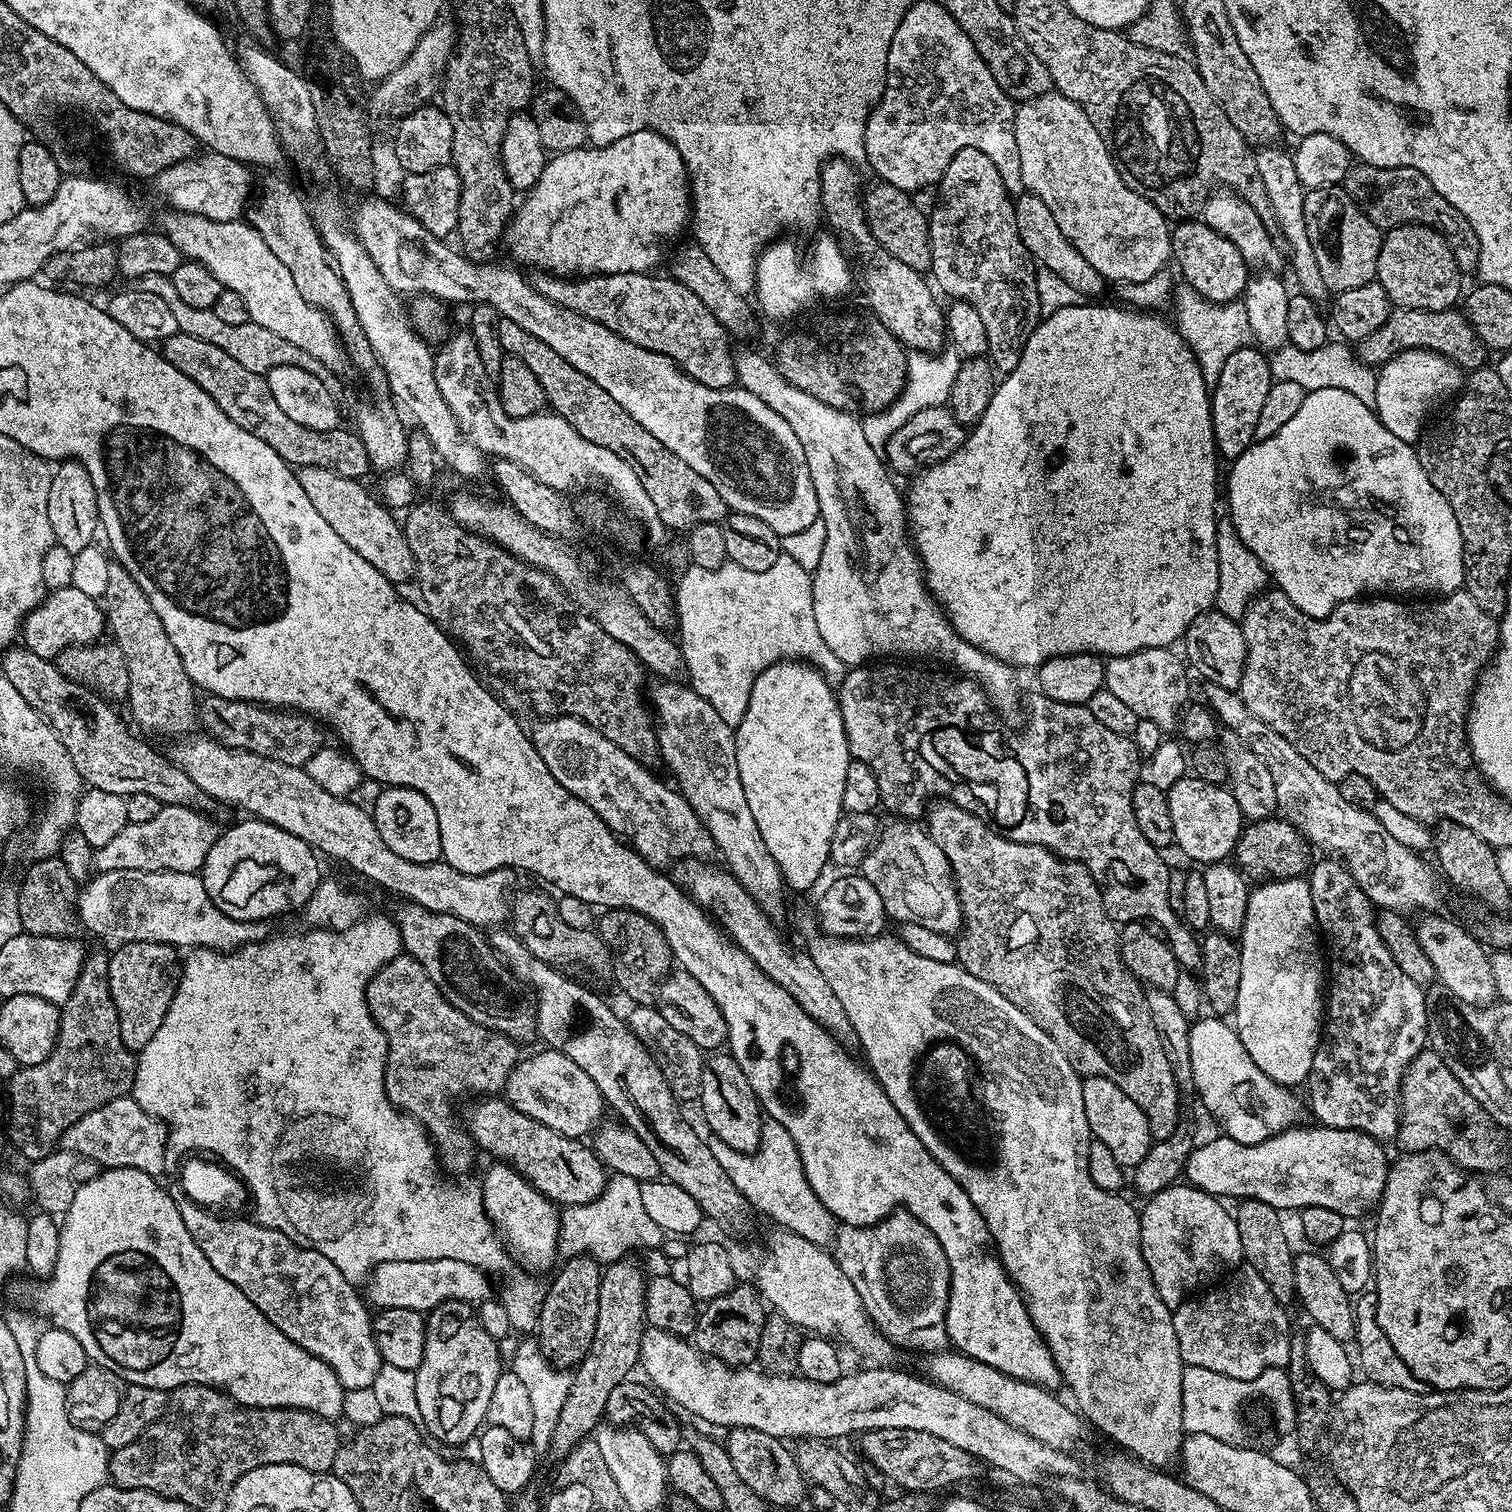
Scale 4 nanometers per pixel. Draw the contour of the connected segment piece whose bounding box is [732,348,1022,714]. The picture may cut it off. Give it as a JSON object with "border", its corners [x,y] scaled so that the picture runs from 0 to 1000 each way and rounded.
{"border":[[[495,230],[486,231],[484,241],[487,243],[487,254],[490,257],[496,258],[496,261],[501,261],[501,263],[504,263],[504,266],[507,266],[507,269],[509,269],[509,271],[512,271],[512,274],[516,274],[522,281],[522,284],[525,284],[525,287],[528,289],[528,292],[530,292],[530,298],[533,300],[533,308],[536,308],[536,319],[538,319],[538,324],[541,327],[542,344],[546,349],[545,360],[542,362],[542,371],[540,372],[540,376],[538,375],[537,378],[538,411],[541,411],[541,419],[544,419],[544,425],[546,425],[546,427],[549,427],[549,430],[552,430],[552,433],[554,433],[554,435],[557,435],[557,438],[560,440],[571,440],[580,435],[593,435],[590,435],[593,433],[617,434],[618,436],[622,437],[624,439],[630,439],[633,442],[633,443],[632,442],[633,445],[645,450],[651,456],[651,458],[653,459],[657,469],[659,472],[672,471],[674,468],[675,470],[675,452],[672,450],[673,442],[670,440],[664,438],[663,437],[657,435],[654,431],[650,431],[647,427],[644,427],[636,422],[630,416],[630,413],[628,413],[626,407],[624,407],[624,403],[622,402],[622,399],[614,391],[614,387],[611,383],[611,374],[608,372],[608,367],[604,358],[602,356],[602,347],[601,346],[599,329],[597,325],[593,323],[592,319],[589,317],[591,315],[589,314],[583,300],[578,295],[575,295],[575,292],[573,292],[573,287],[571,286],[569,276],[563,272],[554,271],[552,269],[546,269],[546,266],[538,263],[538,261],[533,261],[533,258],[528,258],[528,255],[525,255],[522,251],[517,250],[517,247],[513,244],[513,240],[509,236],[507,238],[503,233],[497,233]]]}

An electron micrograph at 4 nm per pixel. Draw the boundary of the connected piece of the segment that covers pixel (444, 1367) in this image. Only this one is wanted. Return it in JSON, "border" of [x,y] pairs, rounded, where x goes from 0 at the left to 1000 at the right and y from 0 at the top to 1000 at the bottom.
{"border":[[[286,866],[282,870],[280,899],[274,906],[276,933],[278,933],[276,939],[280,946],[286,953],[292,952],[294,955],[307,955],[312,949],[313,952],[318,946],[323,936],[324,925],[327,923],[327,917],[329,916],[332,907],[331,890],[321,881],[317,872],[302,874],[293,870],[292,868],[293,867]]]}

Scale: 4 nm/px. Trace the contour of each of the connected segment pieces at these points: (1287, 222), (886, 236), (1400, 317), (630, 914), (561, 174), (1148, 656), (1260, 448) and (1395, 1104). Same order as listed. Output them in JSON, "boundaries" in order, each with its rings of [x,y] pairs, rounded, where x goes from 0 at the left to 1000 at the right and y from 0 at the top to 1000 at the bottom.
{"boundaries":[[[[836,97],[831,101],[831,109],[832,115],[835,117],[835,121],[837,122],[837,129],[840,131],[840,136],[843,139],[844,145],[844,151],[845,153],[849,155],[849,159],[852,161],[852,167],[851,164],[851,172],[854,174],[854,180],[857,182],[857,188],[862,195],[866,196],[870,200],[874,199],[875,196],[879,195],[877,187],[874,187],[874,179],[872,179],[872,171],[869,171],[869,163],[866,163],[866,155],[864,155],[864,136],[862,136],[862,128],[864,125],[861,120],[858,120],[858,112],[856,112],[854,106],[855,101],[854,100],[849,101],[847,97]]],[[[585,120],[571,128],[572,146],[576,149],[580,162],[584,166],[589,167],[595,173],[599,173],[602,178],[609,181],[613,181],[616,177],[616,166],[615,165],[614,143],[603,133],[603,129],[593,123],[589,123]]],[[[921,203],[920,208],[917,210],[917,213],[914,216],[911,216],[911,218],[909,218],[909,221],[906,221],[903,225],[899,226],[896,228],[896,232],[897,236],[901,241],[905,242],[912,242],[916,241],[919,237],[922,237],[925,233],[929,233],[933,230],[942,230],[946,233],[950,233],[964,241],[967,245],[976,245],[982,243],[983,231],[981,228],[978,224],[978,221],[974,218],[974,214],[968,206],[963,204],[957,204],[953,206],[946,206],[946,205],[935,205],[935,204]]],[[[403,601],[396,606],[396,616],[406,633],[407,651],[418,661],[419,665],[431,664],[435,661],[437,650],[445,642],[444,628],[438,615],[430,607],[413,601]]],[[[422,86],[419,89],[414,89],[409,91],[405,95],[401,95],[399,98],[394,97],[387,97],[380,98],[376,101],[368,101],[360,108],[358,112],[358,118],[353,124],[349,125],[347,132],[343,133],[340,142],[337,145],[335,151],[335,161],[336,159],[336,167],[339,169],[341,174],[344,176],[350,175],[352,177],[358,177],[358,181],[364,181],[368,184],[386,184],[387,183],[400,183],[401,181],[411,181],[412,180],[427,180],[431,181],[431,177],[437,172],[437,169],[439,167],[439,159],[444,159],[446,156],[450,156],[456,148],[458,142],[458,128],[455,121],[455,113],[451,107],[451,102],[444,95],[441,91],[435,87]]],[[[757,429],[745,434],[735,435],[730,440],[730,453],[754,476],[763,478],[771,485],[778,483],[780,472],[786,465],[786,444],[782,436],[772,429]]],[[[875,257],[874,258],[869,258],[863,261],[861,269],[856,273],[856,276],[853,276],[853,279],[851,279],[851,282],[848,282],[848,284],[845,284],[845,287],[843,287],[837,291],[831,291],[824,297],[819,304],[814,305],[812,312],[812,338],[816,351],[818,351],[819,356],[821,357],[824,362],[831,368],[832,372],[835,373],[839,379],[841,386],[843,387],[846,391],[851,393],[851,396],[853,396],[853,398],[856,398],[856,401],[858,401],[860,405],[863,405],[864,407],[869,410],[874,410],[876,407],[882,404],[888,398],[891,397],[896,397],[897,396],[907,396],[911,393],[917,393],[921,396],[931,396],[933,392],[947,392],[944,393],[957,393],[959,392],[966,391],[968,388],[968,359],[967,358],[967,351],[964,351],[964,343],[962,343],[962,337],[959,337],[959,332],[956,332],[956,329],[951,325],[946,319],[946,316],[943,316],[943,311],[940,311],[940,306],[937,302],[937,296],[935,294],[927,292],[927,290],[922,290],[922,287],[919,287],[919,284],[917,284],[917,282],[914,282],[914,279],[910,275],[909,272],[904,270],[901,266],[898,266],[898,263],[896,263],[896,261],[890,261],[890,258],[882,258],[882,257]]],[[[886,567],[873,568],[868,571],[864,581],[866,594],[869,594],[870,613],[877,628],[877,671],[873,690],[870,692],[864,715],[865,728],[874,744],[901,748],[911,755],[921,755],[926,746],[926,719],[929,708],[945,690],[945,659],[940,651],[927,644],[927,639],[922,636],[913,620],[911,601],[901,586],[896,583],[889,569]]]]}

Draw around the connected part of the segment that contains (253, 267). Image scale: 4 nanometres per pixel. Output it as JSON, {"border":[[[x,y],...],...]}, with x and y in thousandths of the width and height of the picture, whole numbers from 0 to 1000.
{"border":[[[111,139],[104,148],[105,153],[118,163],[120,170],[130,172],[146,188],[150,192],[157,194],[160,200],[163,200],[165,212],[171,216],[176,216],[184,224],[189,224],[189,226],[194,226],[202,234],[210,237],[213,242],[223,247],[231,243],[231,239],[228,235],[228,228],[225,222],[218,213],[218,210],[213,205],[205,202],[200,194],[197,194],[197,189],[194,189],[194,183],[192,179],[184,173],[183,169],[173,160],[173,155],[168,152],[167,149],[159,144],[154,144],[149,147],[140,146],[131,142]]]}

